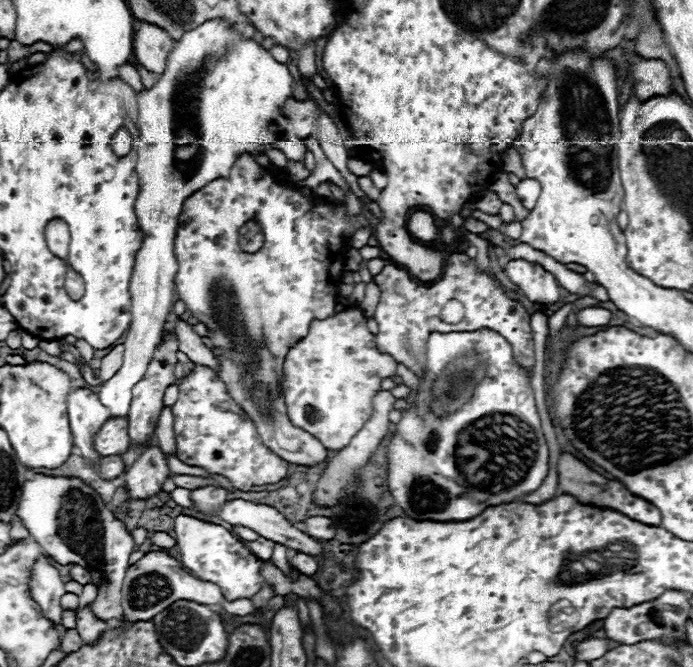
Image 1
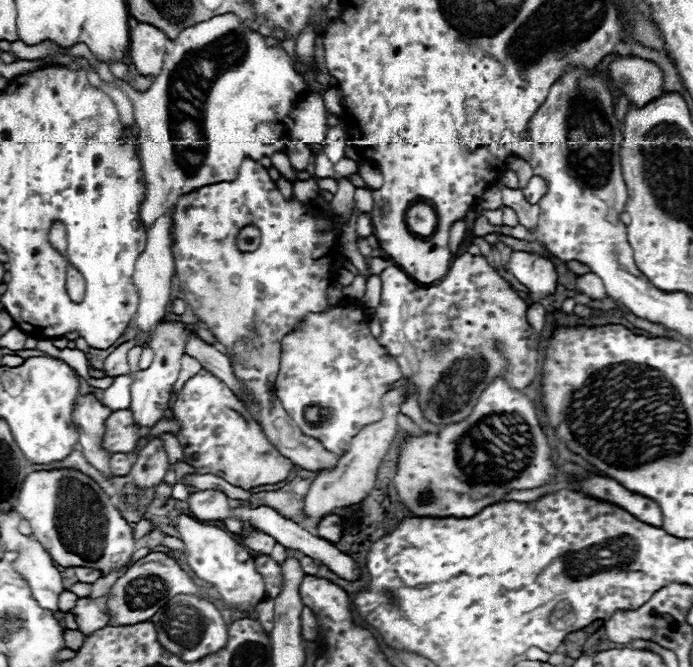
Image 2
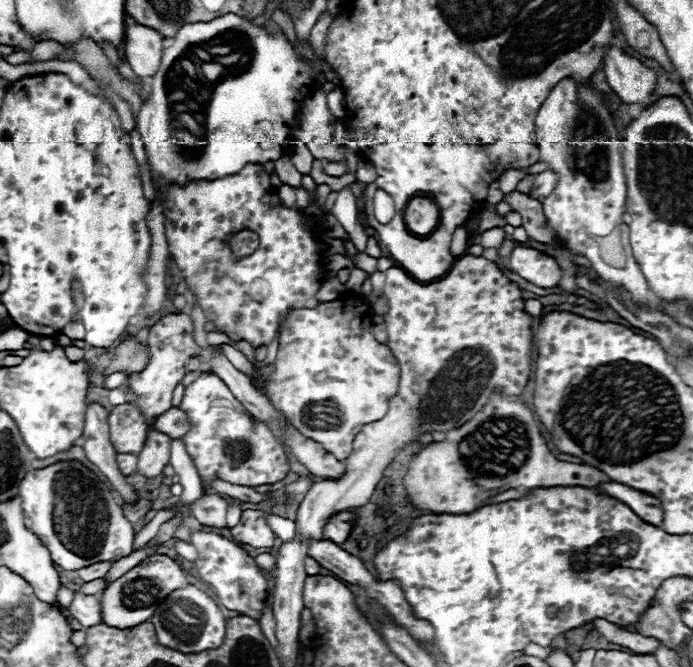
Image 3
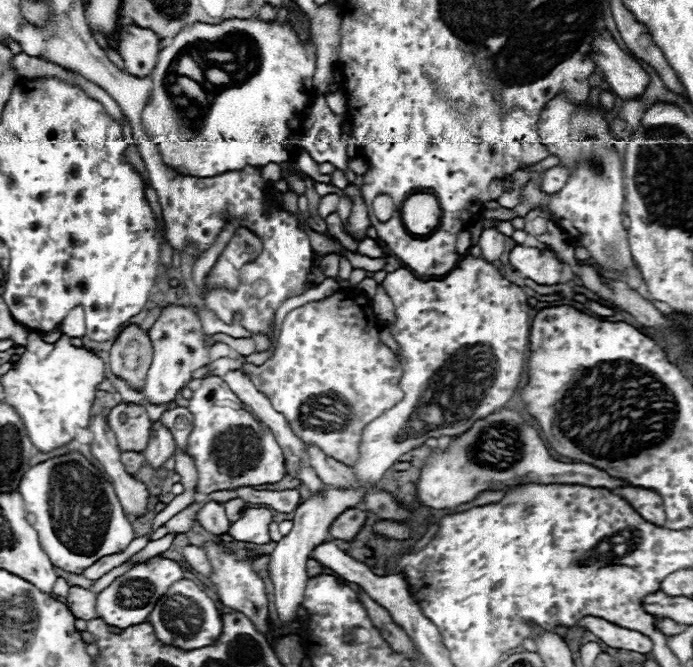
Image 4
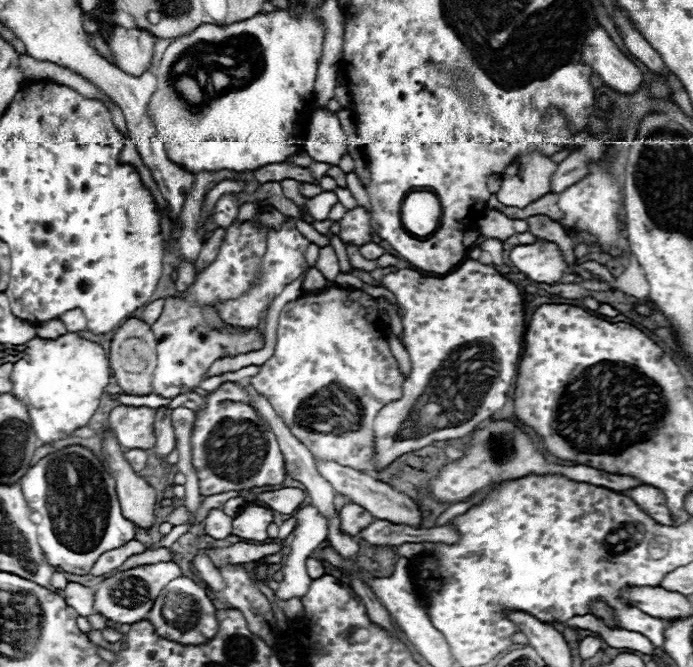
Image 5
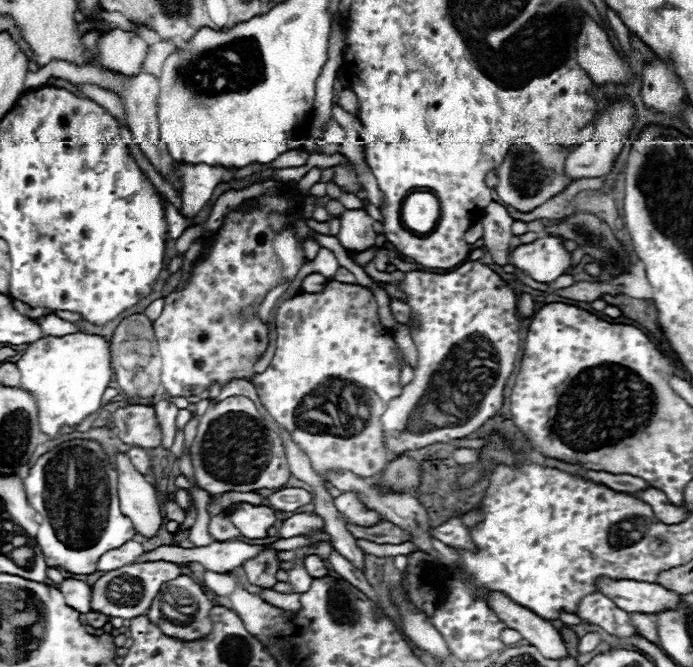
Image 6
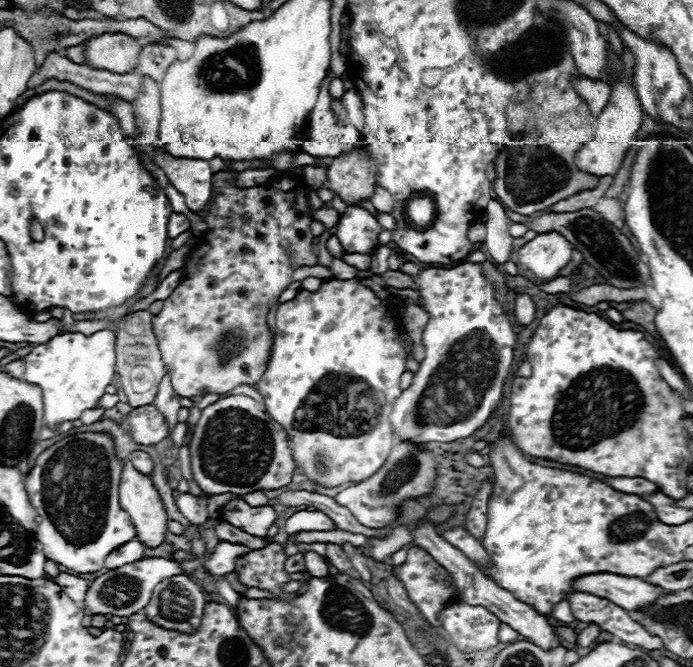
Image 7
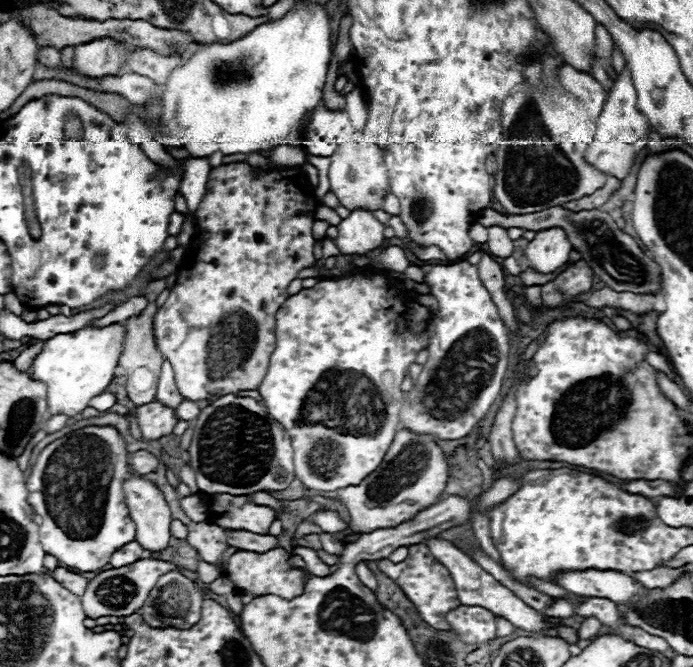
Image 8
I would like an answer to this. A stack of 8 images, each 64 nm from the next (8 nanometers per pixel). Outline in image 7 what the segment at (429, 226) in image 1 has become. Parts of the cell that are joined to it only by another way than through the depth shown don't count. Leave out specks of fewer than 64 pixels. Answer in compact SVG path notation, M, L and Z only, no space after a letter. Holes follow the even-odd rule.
M412 198L408 202L408 220L418 226L418 229L426 229L434 218L434 202L430 198Z

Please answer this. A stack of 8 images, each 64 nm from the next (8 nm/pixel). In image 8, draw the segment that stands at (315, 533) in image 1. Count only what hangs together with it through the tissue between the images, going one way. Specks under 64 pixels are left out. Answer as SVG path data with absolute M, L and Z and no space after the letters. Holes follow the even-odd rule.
M400 428L384 456L384 462L358 486L338 490L338 498L342 498L344 506L348 508L352 520L350 530L368 534L368 530L392 528L406 520L412 520L418 512L436 504L446 488L448 476L448 458L436 444L436 438L430 434L414 434L406 428Z

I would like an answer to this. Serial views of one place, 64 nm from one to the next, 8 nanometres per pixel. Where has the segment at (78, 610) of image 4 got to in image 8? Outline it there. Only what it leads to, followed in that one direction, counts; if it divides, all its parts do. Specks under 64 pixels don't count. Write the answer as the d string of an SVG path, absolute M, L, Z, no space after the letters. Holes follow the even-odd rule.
M58 566L58 568L52 572L52 576L54 576L64 588L72 590L72 594L76 594L76 596L82 596L84 590L86 590L86 586L88 586L88 580L86 580L84 576L76 574L76 572L70 572L68 568L62 568L62 566Z

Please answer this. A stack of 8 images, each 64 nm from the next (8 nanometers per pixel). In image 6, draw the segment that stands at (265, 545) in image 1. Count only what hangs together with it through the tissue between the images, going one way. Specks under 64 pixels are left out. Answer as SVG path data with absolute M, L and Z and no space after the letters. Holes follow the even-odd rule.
M238 502L228 508L228 518L246 538L266 538L268 528L274 526L276 514L270 506L252 506Z

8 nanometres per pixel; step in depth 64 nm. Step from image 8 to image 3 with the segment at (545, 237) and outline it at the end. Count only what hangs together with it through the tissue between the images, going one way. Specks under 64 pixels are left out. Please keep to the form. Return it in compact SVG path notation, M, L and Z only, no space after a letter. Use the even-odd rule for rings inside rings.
M516 246L512 250L510 270L540 288L554 288L562 278L562 270L552 256L524 246Z

